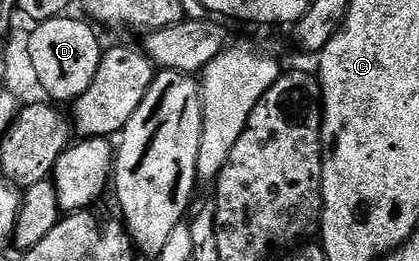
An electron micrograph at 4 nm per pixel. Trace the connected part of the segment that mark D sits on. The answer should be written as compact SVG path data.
M64 16L48 22L40 22L31 30L29 36L30 57L34 63L40 86L45 88L49 99L55 104L74 104L97 76L105 49L95 35L96 27L90 21L82 22L79 18Z

